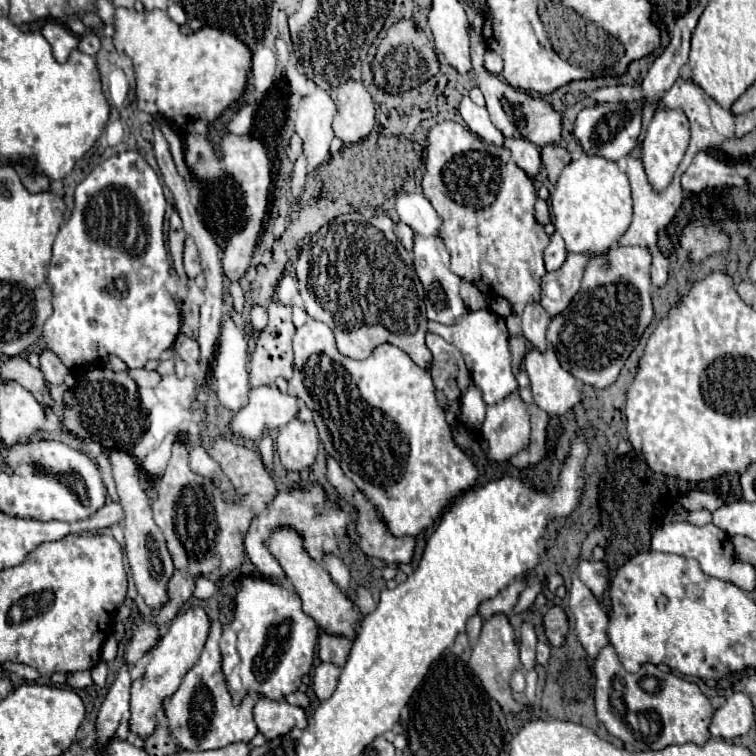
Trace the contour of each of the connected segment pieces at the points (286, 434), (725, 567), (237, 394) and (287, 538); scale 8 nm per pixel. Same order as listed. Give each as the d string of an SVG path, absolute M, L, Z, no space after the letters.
M293 418L279 430L275 446L285 470L299 472L303 468L309 468L315 462L319 448L317 428L313 422L301 422Z
M673 522L673 524L661 526L655 530L655 534L651 538L651 550L679 554L685 558L695 558L707 576L729 580L747 592L755 590L753 588L753 566L733 560L733 544L731 544L729 536L725 532L721 532L715 524L707 524L707 526L699 528L689 522Z
M223 312L219 344L217 344L217 352L215 352L211 370L213 370L213 386L215 386L217 402L223 408L233 410L233 412L237 412L237 408L241 408L241 404L245 404L245 396L249 394L249 372L247 372L245 354L247 354L247 340L245 340L243 332L235 326L229 312Z
M279 526L267 538L267 548L277 558L277 562L285 570L285 576L295 586L295 590L297 590L297 594L299 594L299 598L303 602L303 612L313 616L313 620L325 632L353 638L355 630L357 630L357 624L359 624L359 612L353 608L353 602L335 586L335 582L331 580L329 572L323 568L323 564L315 562L305 552L303 536L299 532L295 532L291 526Z

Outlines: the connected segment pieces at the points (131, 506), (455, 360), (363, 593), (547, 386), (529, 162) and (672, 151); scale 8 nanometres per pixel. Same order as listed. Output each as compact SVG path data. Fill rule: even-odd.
M111 450L109 460L113 464L113 476L117 482L119 500L121 500L123 514L125 514L125 554L127 554L127 560L129 560L129 566L133 572L137 592L149 610L161 610L169 602L167 582L175 572L171 554L165 546L163 532L157 528L157 524L153 520L149 498L141 486L143 476L141 476L137 462L127 452L119 452L119 450Z
M437 336L426 337L426 345L433 354L433 364L429 368L435 388L441 388L449 402L459 400L469 386L469 372L461 354L455 348L445 348L445 342Z
M363 586L357 588L355 606L357 606L357 610L359 610L363 616L367 616L369 612L373 612L373 608L377 608L377 604L375 604L373 598L371 598L371 592L369 592L367 588L363 588Z
M533 348L525 354L523 366L531 380L533 400L547 414L565 414L569 408L581 402L579 382L557 364L553 348L547 348L545 352Z
M505 138L503 146L513 154L513 160L519 168L523 168L529 176L539 174L541 170L541 154L535 144L525 138Z
M657 106L643 140L643 164L653 188L665 188L665 184L669 184L673 172L683 160L687 144L689 144L689 120L683 114L683 110L681 108L669 110L665 106Z

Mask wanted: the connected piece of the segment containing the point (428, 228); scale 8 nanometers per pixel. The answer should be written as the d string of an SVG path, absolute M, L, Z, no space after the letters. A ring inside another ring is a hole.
M399 192L395 196L395 210L401 222L411 226L415 232L421 232L423 236L439 236L441 220L437 220L437 212L433 212L433 206L423 194Z

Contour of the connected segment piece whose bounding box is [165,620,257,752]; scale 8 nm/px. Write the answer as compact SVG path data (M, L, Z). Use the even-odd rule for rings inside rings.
M215 620L211 624L211 632L201 652L201 658L185 674L179 690L171 696L169 706L165 706L171 734L181 742L181 748L185 750L193 750L193 752L215 750L215 748L225 748L233 742L249 744L257 734L257 726L253 722L253 704L257 702L257 696L247 694L239 704L235 704L229 694L225 676L221 670L221 650L219 650L221 632L223 632L223 624L221 620Z

